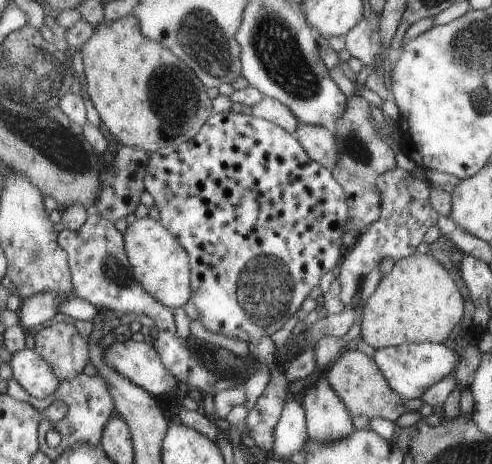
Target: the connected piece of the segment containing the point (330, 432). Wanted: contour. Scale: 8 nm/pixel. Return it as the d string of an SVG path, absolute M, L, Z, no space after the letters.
M323 374L314 376L315 380L304 388L301 400L309 439L324 443L349 436L353 430L351 414L330 389Z

